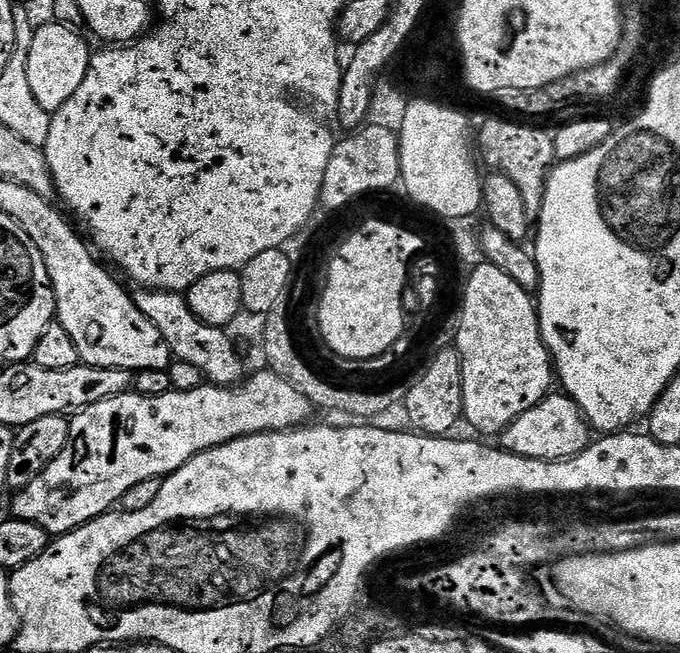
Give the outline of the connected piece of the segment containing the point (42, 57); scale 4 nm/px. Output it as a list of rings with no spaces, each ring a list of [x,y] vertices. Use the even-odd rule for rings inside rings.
[[[55,22],[47,23],[41,28],[39,25],[32,33],[26,74],[30,78],[30,90],[34,90],[34,98],[38,98],[38,106],[54,113],[68,101],[74,90],[78,90],[78,86],[82,86],[82,78],[86,78],[88,73],[90,51],[77,29]]]

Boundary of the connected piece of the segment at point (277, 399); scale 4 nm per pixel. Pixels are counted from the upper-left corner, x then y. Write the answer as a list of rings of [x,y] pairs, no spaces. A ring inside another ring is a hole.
[[[263,371],[257,376],[249,375],[231,386],[201,386],[189,392],[173,390],[158,398],[137,396],[135,391],[129,390],[121,396],[98,402],[75,413],[70,420],[70,438],[62,454],[58,454],[58,458],[54,458],[54,462],[50,462],[50,466],[46,466],[46,470],[42,470],[42,474],[34,478],[34,482],[13,495],[16,497],[12,500],[11,515],[15,519],[42,526],[42,530],[53,537],[62,536],[119,505],[130,486],[170,476],[206,450],[259,432],[285,432],[288,428],[301,427],[307,421],[304,419],[314,412],[313,405],[289,380],[279,376],[277,372]]]

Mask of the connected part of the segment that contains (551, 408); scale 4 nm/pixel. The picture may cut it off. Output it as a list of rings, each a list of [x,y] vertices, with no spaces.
[[[549,394],[522,414],[506,431],[499,433],[498,444],[504,451],[535,460],[565,460],[576,456],[590,443],[590,425],[571,396]]]

